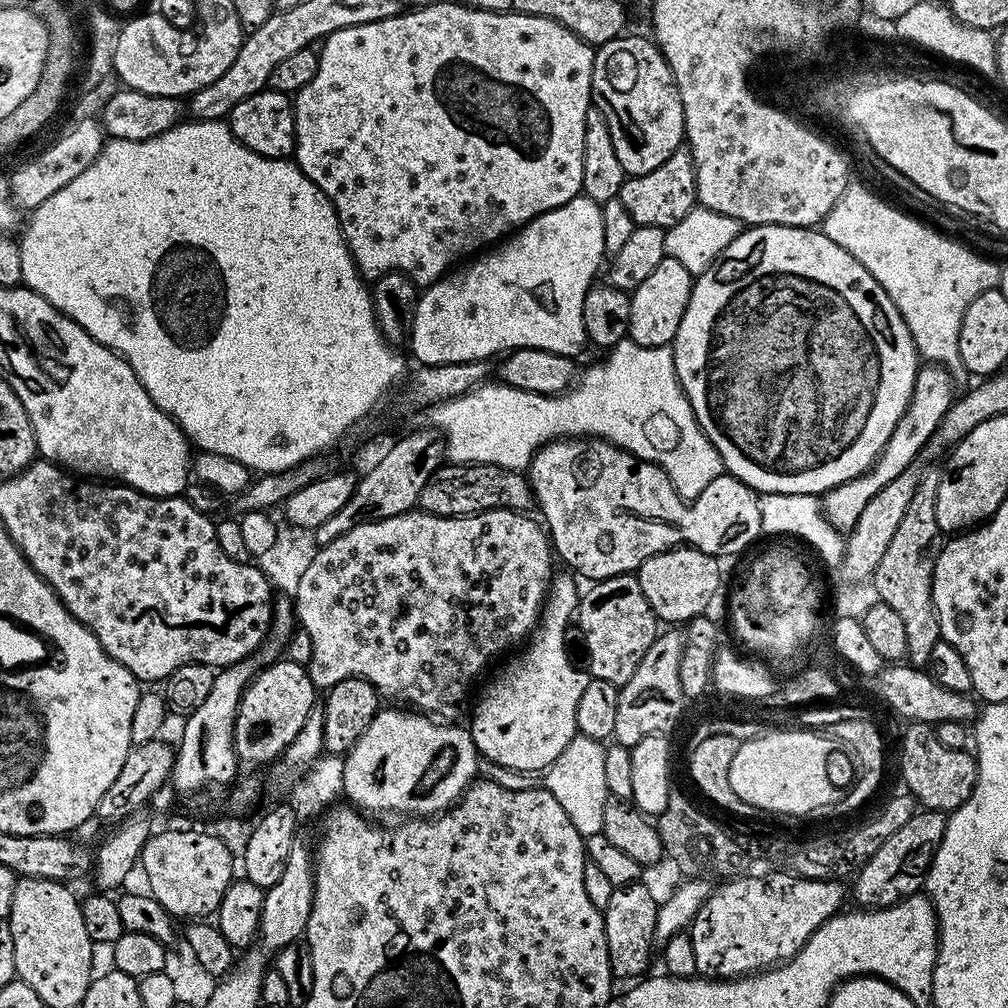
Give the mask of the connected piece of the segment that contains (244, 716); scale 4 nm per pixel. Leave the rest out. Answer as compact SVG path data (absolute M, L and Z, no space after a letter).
M280 658L264 667L252 677L252 683L240 700L234 740L237 757L243 763L245 760L248 764L268 766L278 761L302 730L302 724L311 708L318 704L318 690L313 686L307 667L303 664Z

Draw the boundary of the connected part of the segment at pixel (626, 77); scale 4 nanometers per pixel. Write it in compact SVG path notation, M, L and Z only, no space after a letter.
M621 34L595 49L592 102L606 118L618 162L628 176L658 170L685 143L684 111L668 61L651 39Z

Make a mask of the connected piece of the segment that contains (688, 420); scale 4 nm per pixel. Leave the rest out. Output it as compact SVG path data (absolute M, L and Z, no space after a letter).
M625 338L617 342L607 356L608 360L601 364L592 364L585 372L583 369L574 386L559 396L543 396L508 388L499 382L485 382L465 396L435 405L430 412L431 423L443 439L447 459L454 464L493 464L524 470L532 463L532 456L538 449L554 440L595 438L615 444L641 462L658 465L670 478L674 490L682 499L689 502L697 500L702 490L706 490L714 478L722 475L725 466L710 438L706 438L702 426L698 426L698 418L678 382L671 347L647 348L638 346L631 338Z

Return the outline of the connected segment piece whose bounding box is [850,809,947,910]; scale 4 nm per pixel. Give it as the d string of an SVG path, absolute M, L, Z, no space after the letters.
M919 809L910 820L905 823L895 834L890 834L886 842L882 842L881 848L875 852L874 858L866 861L855 873L852 888L850 884L850 896L857 900L861 909L888 908L908 896L917 895L923 887L924 878L927 875L929 866L933 862L934 854L937 853L938 846L941 845L942 836L945 834L947 815L940 811L930 811Z

